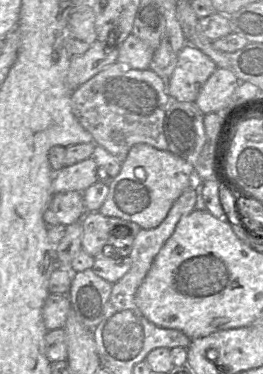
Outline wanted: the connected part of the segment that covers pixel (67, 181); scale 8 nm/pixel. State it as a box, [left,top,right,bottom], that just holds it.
[52,157,97,194]

